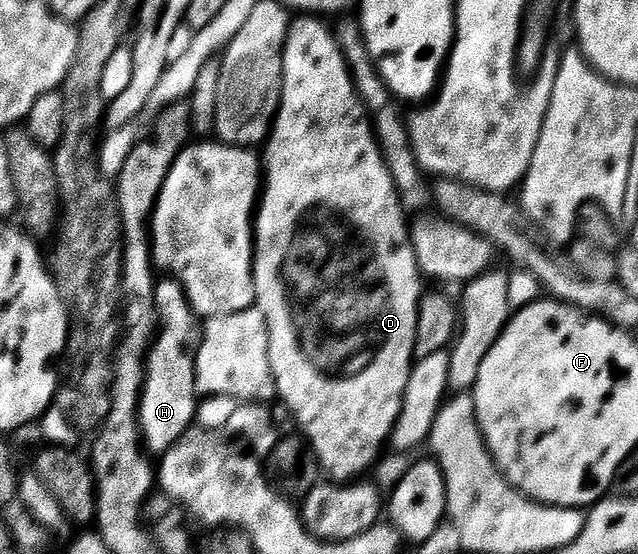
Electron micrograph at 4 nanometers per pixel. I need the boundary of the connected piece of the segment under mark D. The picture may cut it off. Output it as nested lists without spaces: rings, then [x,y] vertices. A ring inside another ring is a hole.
[[[299,18],[292,23],[291,29],[287,31],[287,41],[283,47],[283,93],[279,103],[279,112],[275,115],[275,123],[271,125],[271,135],[265,141],[265,147],[261,152],[261,172],[262,188],[257,211],[253,217],[253,243],[255,246],[255,265],[253,266],[253,278],[255,279],[255,299],[258,311],[261,313],[263,321],[267,323],[267,333],[269,334],[269,366],[275,379],[275,391],[278,399],[291,411],[295,417],[298,431],[305,437],[310,451],[319,459],[319,464],[328,472],[330,479],[335,482],[355,482],[360,479],[362,472],[367,472],[375,464],[375,459],[383,452],[383,444],[390,441],[391,431],[395,429],[395,423],[401,412],[403,399],[405,398],[405,386],[409,386],[409,374],[416,361],[415,359],[415,339],[417,338],[417,318],[419,317],[419,301],[425,295],[424,281],[421,279],[419,263],[415,257],[415,251],[411,245],[411,229],[409,220],[406,220],[405,209],[399,192],[395,188],[393,178],[389,174],[387,164],[383,161],[383,155],[379,153],[379,141],[375,138],[375,129],[371,122],[371,117],[363,106],[363,100],[357,94],[354,82],[351,81],[351,72],[347,68],[345,58],[341,54],[341,46],[335,40],[334,31],[330,27],[326,28],[324,21],[319,18]]]

